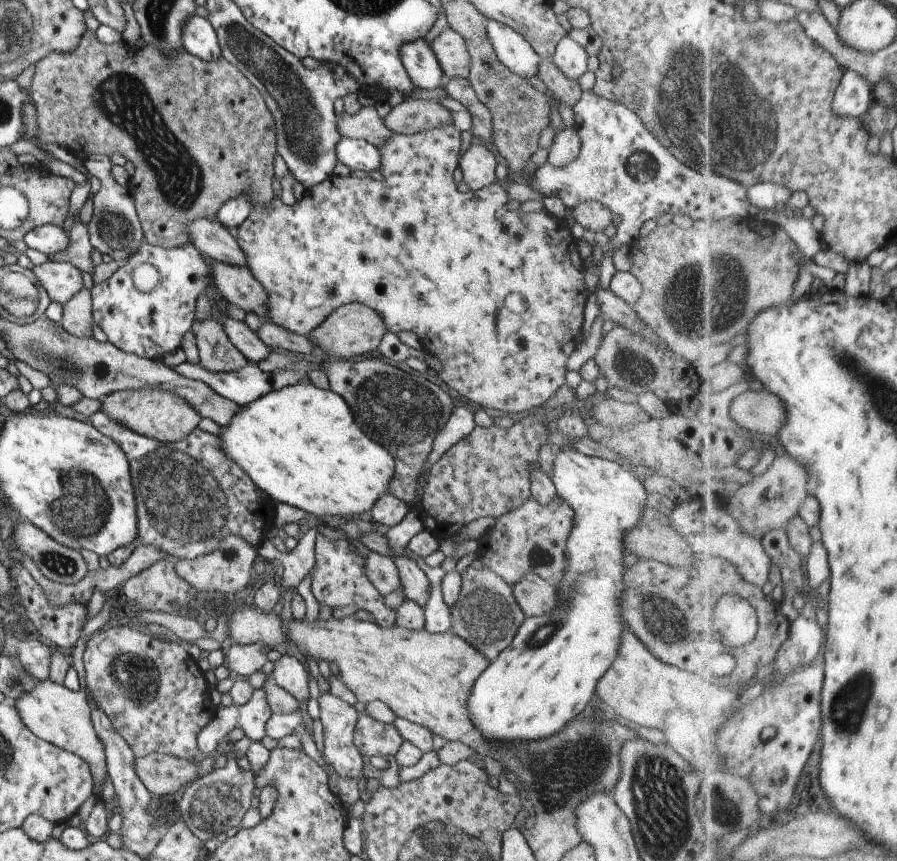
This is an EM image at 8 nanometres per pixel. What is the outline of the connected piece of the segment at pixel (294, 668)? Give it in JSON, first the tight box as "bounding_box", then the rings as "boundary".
{"bounding_box":[270,651,309,703],"boundary":[[[281,651],[281,656],[273,663],[270,680],[299,703],[307,702],[309,696],[307,674],[295,657]]]}

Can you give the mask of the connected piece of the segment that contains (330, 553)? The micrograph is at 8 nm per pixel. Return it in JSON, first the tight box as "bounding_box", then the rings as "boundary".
{"bounding_box":[310,533,395,628],"boundary":[[[321,533],[315,536],[313,546],[314,567],[311,571],[310,590],[317,604],[327,606],[331,610],[347,604],[357,606],[357,610],[365,610],[371,614],[374,623],[381,628],[391,628],[395,625],[395,612],[383,604],[383,596],[375,590],[375,587],[367,576],[363,574],[365,558],[359,554],[352,555],[347,548],[351,547],[347,539],[330,540]]]}

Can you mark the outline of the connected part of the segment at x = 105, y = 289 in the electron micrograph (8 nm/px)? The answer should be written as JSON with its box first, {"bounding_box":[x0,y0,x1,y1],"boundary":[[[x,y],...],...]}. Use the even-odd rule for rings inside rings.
{"bounding_box":[90,240,212,362],"boundary":[[[144,240],[133,256],[104,282],[90,288],[92,322],[107,336],[107,340],[129,354],[139,358],[161,362],[161,355],[180,349],[180,341],[193,324],[195,302],[199,295],[208,292],[212,277],[205,260],[193,245],[161,248],[151,246]],[[139,266],[151,266],[157,272],[157,283],[151,290],[137,290],[133,284],[133,270]]]}

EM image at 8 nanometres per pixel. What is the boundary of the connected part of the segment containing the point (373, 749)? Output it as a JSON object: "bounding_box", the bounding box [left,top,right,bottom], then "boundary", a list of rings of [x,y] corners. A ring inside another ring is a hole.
{"bounding_box":[353,712,402,756],"boundary":[[[364,712],[359,713],[353,730],[353,744],[361,756],[393,756],[402,738],[392,724],[377,722]]]}

